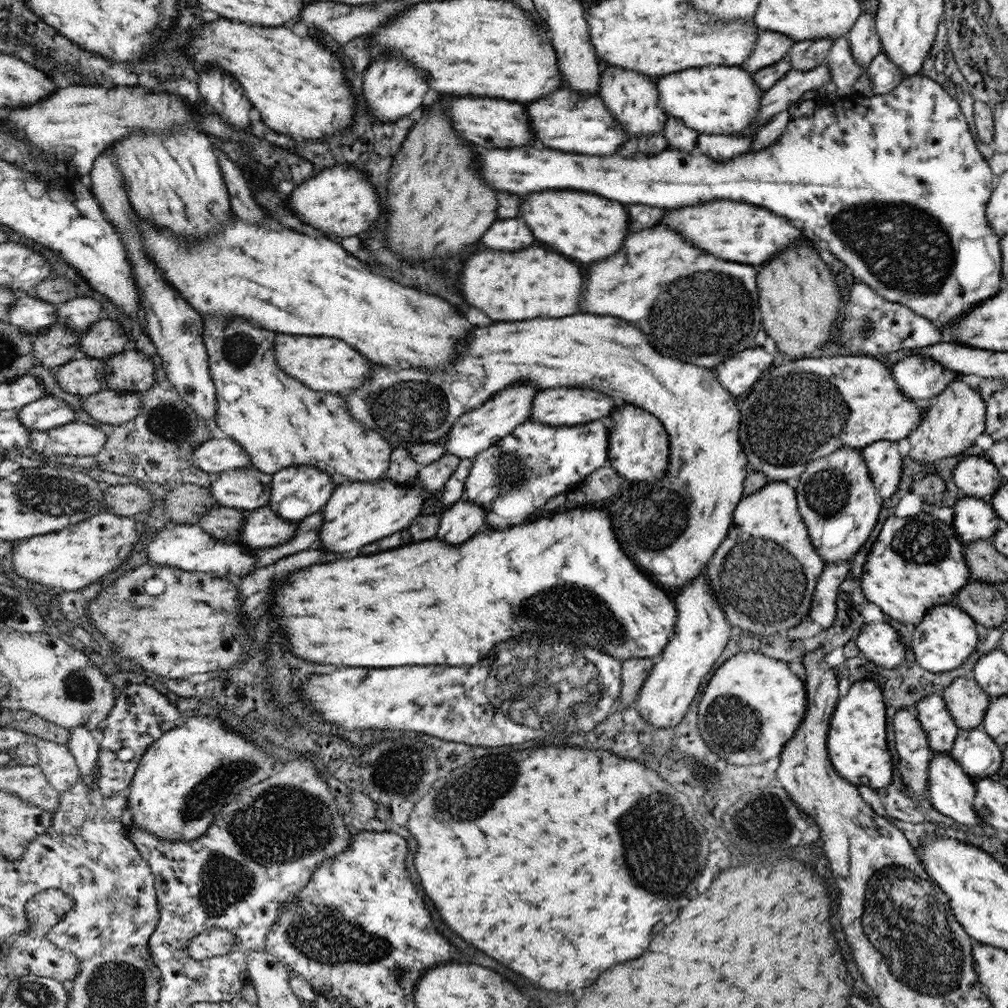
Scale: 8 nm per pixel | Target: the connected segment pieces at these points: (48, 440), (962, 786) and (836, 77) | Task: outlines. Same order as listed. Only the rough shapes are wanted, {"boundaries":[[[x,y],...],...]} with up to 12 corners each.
{"boundaries":[[[90,424],[33,431],[46,456],[93,456],[107,436]],[[948,753],[929,766],[929,801],[962,825],[985,825],[976,779]],[[844,35],[824,64],[840,98],[852,93],[867,67],[852,56]]]}

